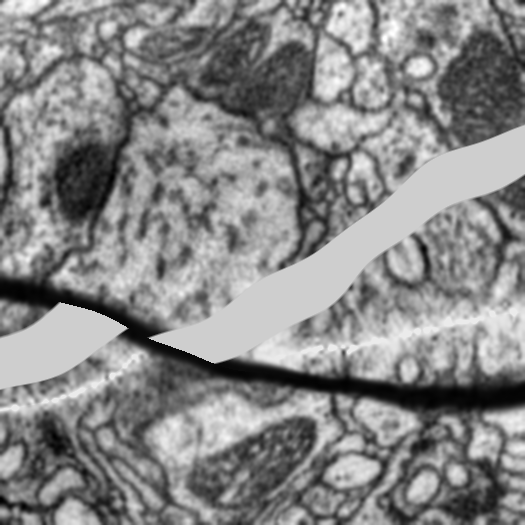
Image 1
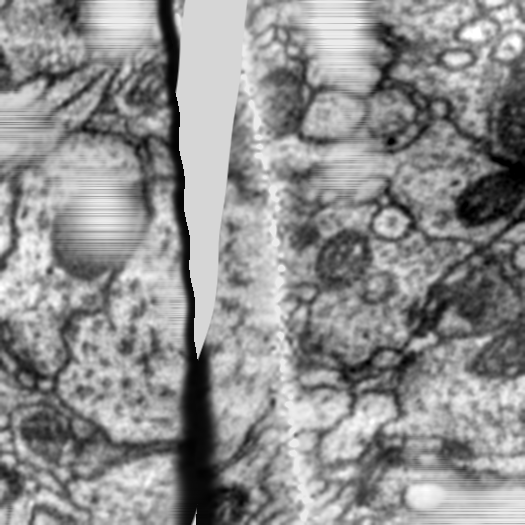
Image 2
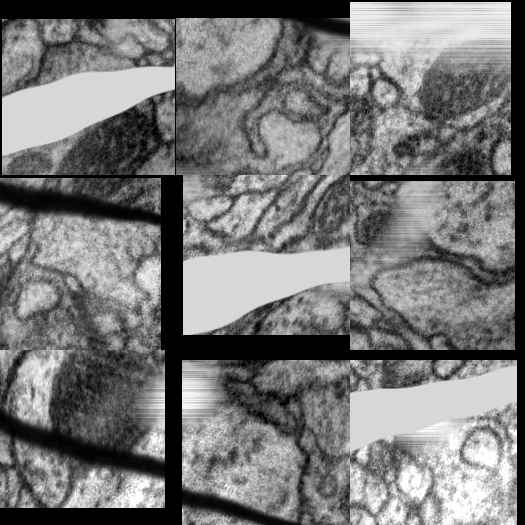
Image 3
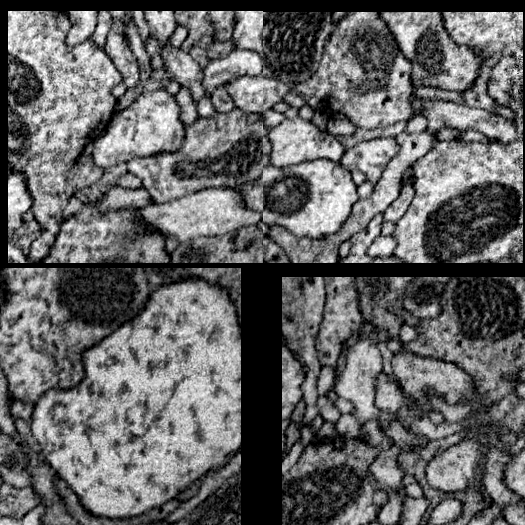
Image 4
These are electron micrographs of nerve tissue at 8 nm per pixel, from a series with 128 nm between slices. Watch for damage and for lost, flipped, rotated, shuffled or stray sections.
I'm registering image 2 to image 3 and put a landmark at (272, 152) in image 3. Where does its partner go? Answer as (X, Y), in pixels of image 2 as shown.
(262, 505)

